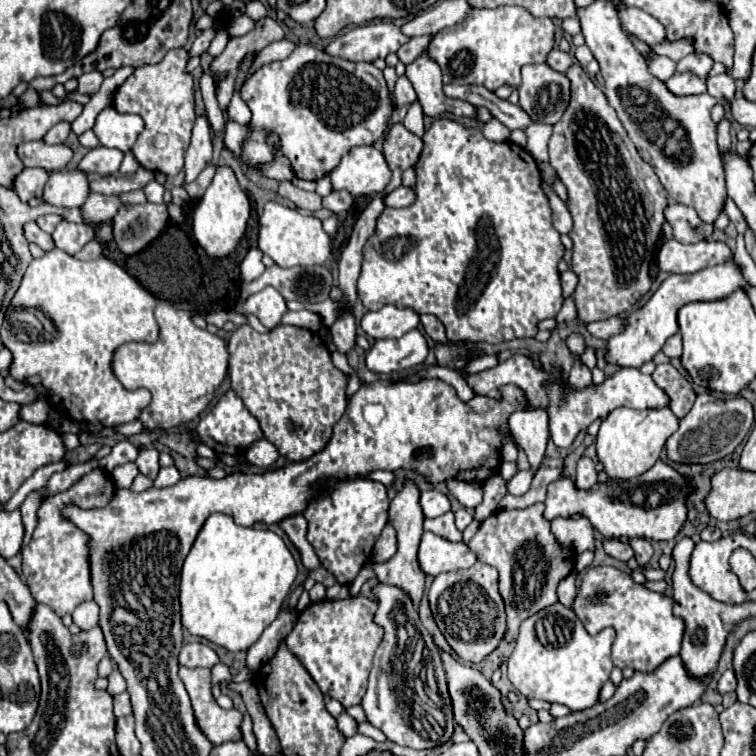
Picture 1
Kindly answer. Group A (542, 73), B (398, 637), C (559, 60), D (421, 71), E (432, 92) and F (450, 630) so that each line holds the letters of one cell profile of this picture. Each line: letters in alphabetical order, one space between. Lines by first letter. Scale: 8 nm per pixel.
A
B
C
D E
F

